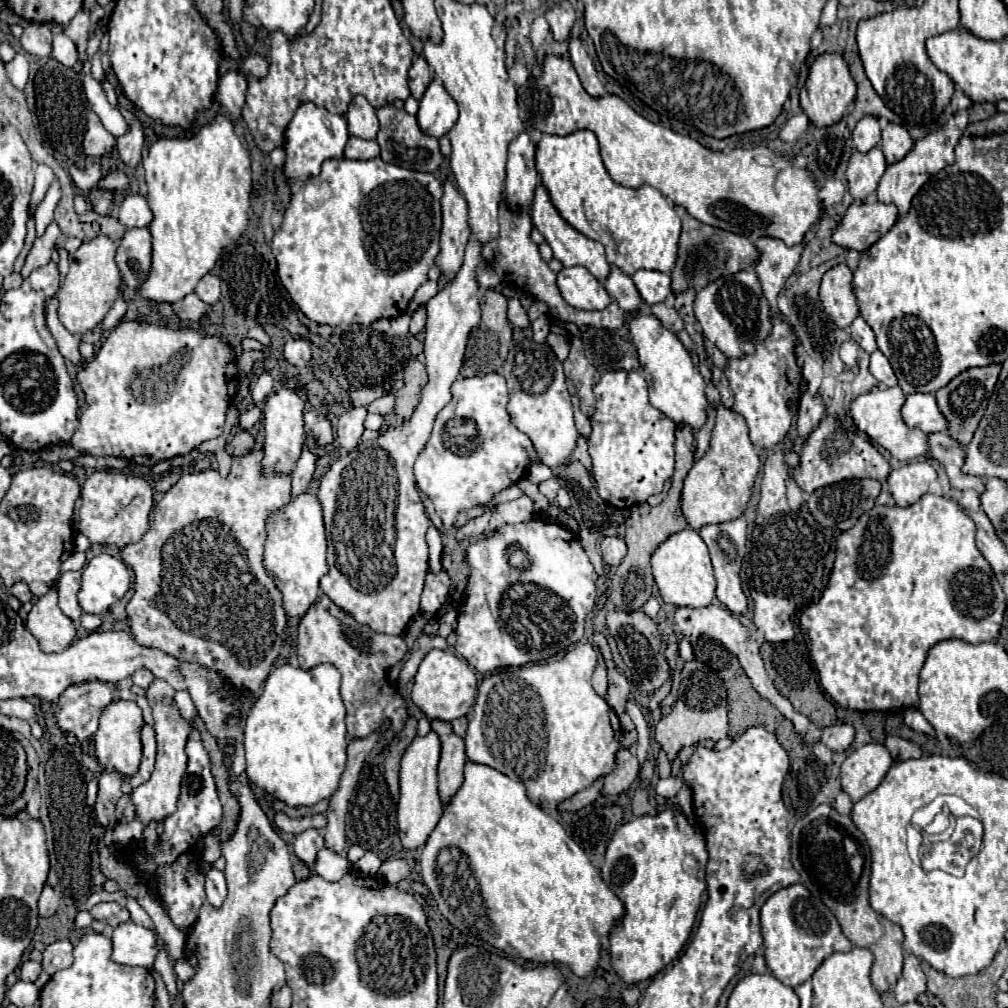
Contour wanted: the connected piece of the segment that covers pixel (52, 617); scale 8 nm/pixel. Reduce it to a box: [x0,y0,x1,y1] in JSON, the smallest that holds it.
[25,591,77,653]

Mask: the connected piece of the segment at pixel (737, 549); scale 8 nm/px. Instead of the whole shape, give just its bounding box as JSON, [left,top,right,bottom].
[699,517,749,615]

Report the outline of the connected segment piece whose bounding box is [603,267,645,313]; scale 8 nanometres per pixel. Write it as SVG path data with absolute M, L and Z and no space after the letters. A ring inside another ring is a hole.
M611 267L611 273L603 285L605 285L609 297L615 299L625 313L637 313L645 305L645 301L639 295L631 277L621 273L617 267Z

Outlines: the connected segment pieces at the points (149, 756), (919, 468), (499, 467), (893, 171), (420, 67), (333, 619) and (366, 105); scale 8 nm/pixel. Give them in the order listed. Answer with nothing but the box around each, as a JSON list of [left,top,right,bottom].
[[129,725,155,787],[889,461,937,507],[415,373,539,531],[877,103,997,219],[409,57,431,99],[297,593,409,749],[347,97,379,139]]

